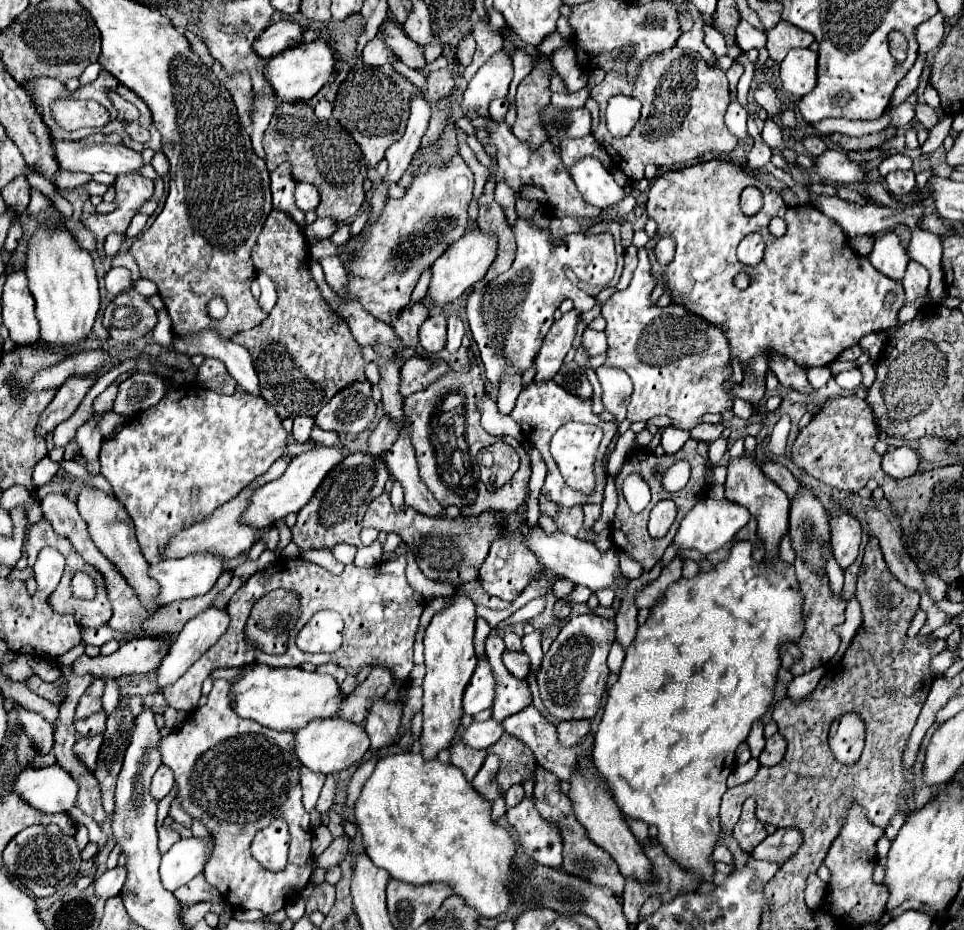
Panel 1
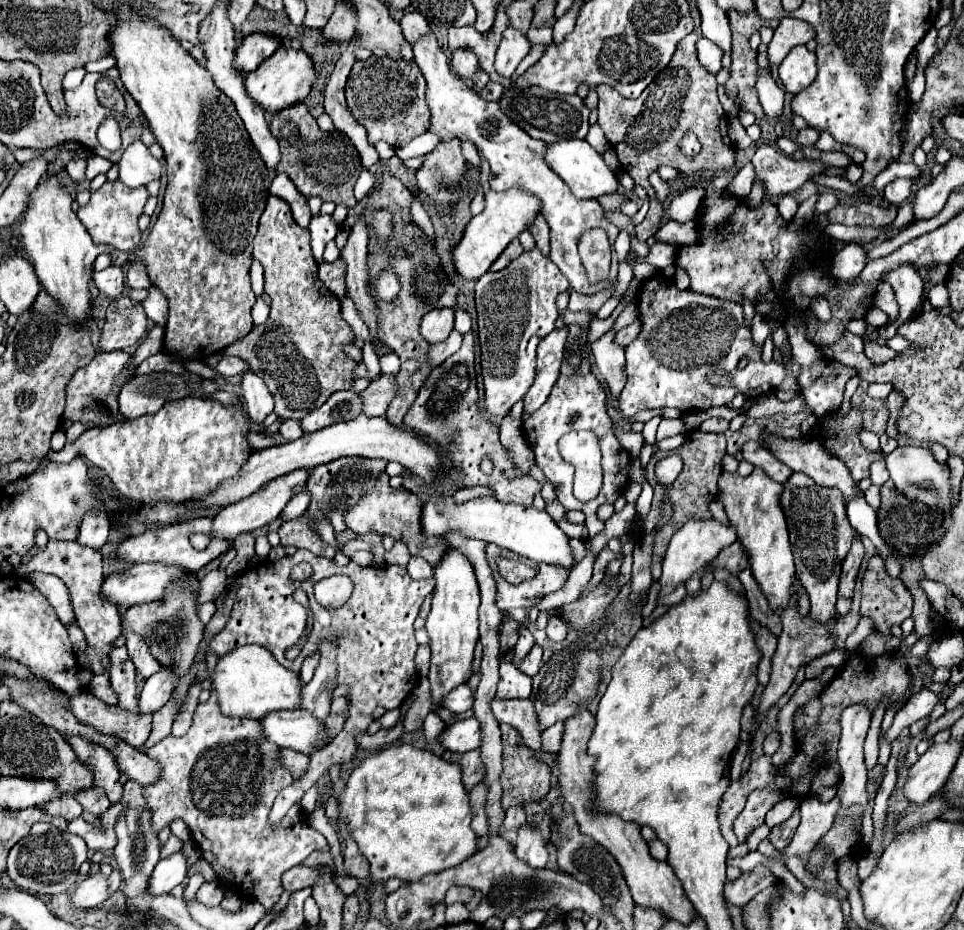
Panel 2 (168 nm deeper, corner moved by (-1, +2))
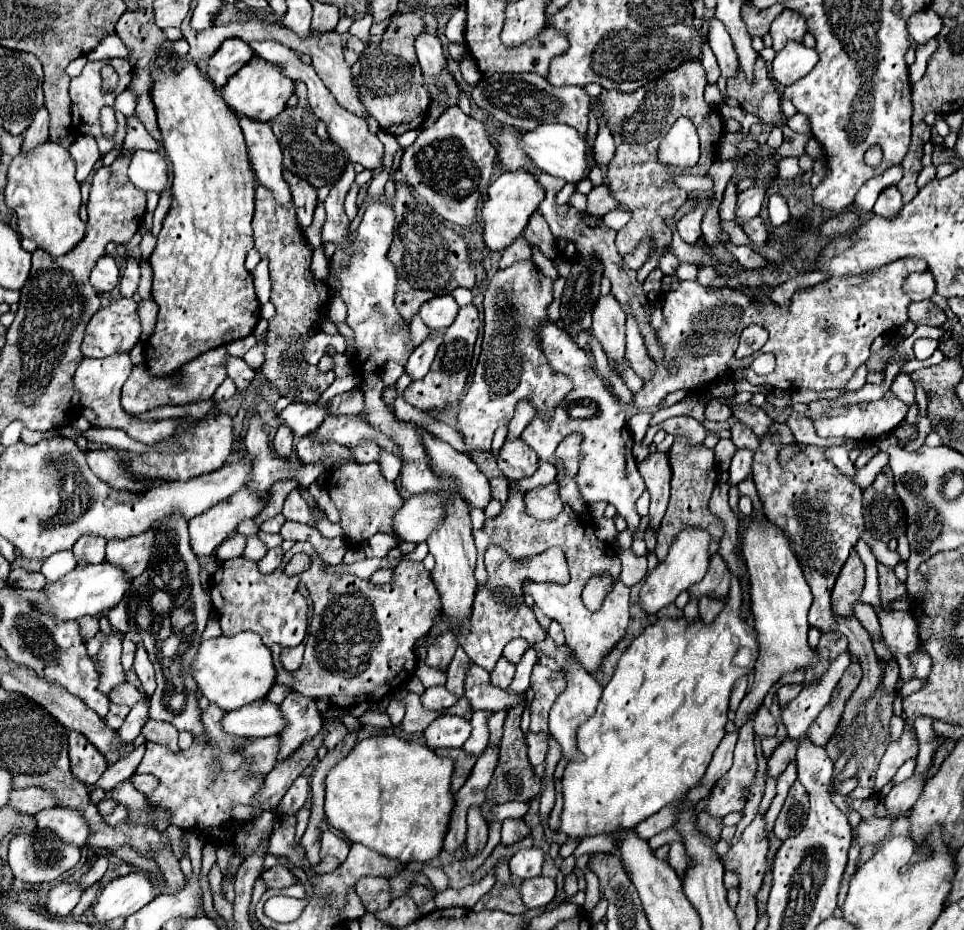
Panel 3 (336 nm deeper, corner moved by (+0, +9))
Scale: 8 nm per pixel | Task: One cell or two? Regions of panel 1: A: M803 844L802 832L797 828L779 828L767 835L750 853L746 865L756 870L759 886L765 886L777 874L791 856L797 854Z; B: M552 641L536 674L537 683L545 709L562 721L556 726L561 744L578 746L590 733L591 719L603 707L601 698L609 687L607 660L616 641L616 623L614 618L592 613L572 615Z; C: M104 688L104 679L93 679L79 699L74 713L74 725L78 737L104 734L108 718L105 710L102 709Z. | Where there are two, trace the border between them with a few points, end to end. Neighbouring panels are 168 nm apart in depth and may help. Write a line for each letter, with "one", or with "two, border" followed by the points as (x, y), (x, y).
A: two, border (750, 857), (767, 860), (778, 867)
B: two, border (590, 719), (582, 718), (562, 721)
C: two, border (102, 709), (88, 715), (75, 719)

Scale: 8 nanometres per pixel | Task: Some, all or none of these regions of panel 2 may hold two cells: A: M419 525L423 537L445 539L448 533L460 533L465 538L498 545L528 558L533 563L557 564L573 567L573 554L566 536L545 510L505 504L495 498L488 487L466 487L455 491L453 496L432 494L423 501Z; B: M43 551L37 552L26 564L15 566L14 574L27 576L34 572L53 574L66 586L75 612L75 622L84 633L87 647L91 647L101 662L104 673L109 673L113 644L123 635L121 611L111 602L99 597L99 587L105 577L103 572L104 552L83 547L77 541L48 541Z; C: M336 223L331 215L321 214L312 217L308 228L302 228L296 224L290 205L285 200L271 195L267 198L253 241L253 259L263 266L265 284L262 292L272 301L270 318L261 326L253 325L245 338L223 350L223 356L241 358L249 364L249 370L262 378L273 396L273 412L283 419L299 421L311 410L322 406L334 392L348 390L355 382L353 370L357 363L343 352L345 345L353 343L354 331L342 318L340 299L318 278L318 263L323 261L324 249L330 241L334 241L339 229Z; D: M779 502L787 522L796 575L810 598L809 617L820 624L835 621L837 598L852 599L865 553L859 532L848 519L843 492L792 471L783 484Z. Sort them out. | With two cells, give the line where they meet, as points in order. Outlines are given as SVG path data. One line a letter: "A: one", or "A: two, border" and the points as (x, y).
A: two, border (494, 496), (476, 496), (462, 502), (458, 502), (452, 497)
B: one
C: two, border (307, 228), (312, 255), (318, 262)
D: two, border (858, 538), (851, 543), (850, 549), (841, 563), (837, 590), (839, 596)

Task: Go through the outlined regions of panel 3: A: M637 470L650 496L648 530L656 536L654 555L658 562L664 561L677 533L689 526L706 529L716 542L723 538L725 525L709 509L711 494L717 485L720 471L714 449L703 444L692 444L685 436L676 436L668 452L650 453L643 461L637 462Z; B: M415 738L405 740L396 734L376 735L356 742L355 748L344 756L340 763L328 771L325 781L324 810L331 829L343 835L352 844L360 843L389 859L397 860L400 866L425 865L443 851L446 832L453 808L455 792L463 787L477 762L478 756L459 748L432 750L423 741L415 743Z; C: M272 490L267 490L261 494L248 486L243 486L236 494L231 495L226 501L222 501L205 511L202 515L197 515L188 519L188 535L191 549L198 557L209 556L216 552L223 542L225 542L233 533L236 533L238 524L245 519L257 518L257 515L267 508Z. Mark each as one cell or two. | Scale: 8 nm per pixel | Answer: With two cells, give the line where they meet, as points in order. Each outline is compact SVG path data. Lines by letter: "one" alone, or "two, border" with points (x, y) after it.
A: two, border (667, 452), (668, 465), (671, 471), (669, 497), (658, 531), (654, 534)
B: two, border (435, 750), (437, 754), (448, 756), (453, 761), (450, 784), (453, 794)
C: one

